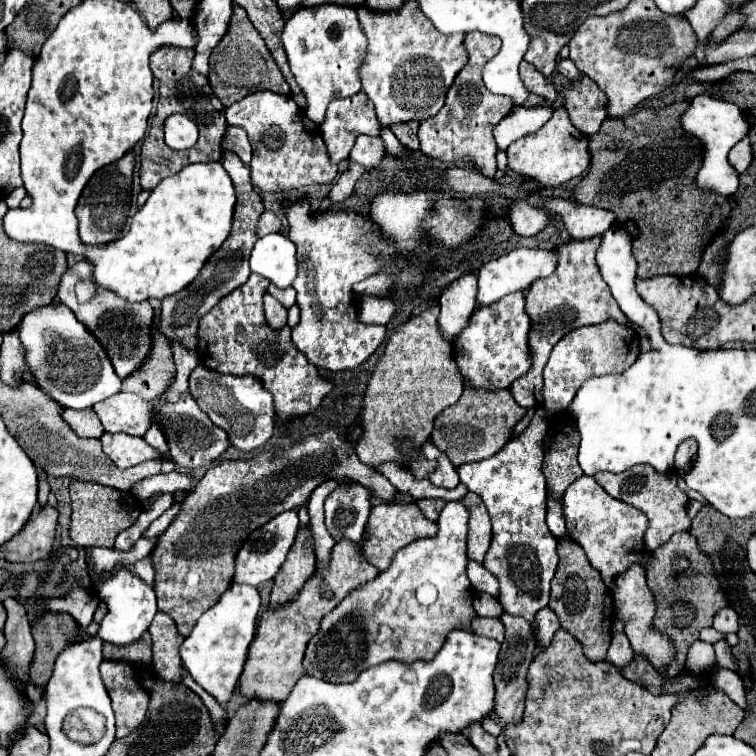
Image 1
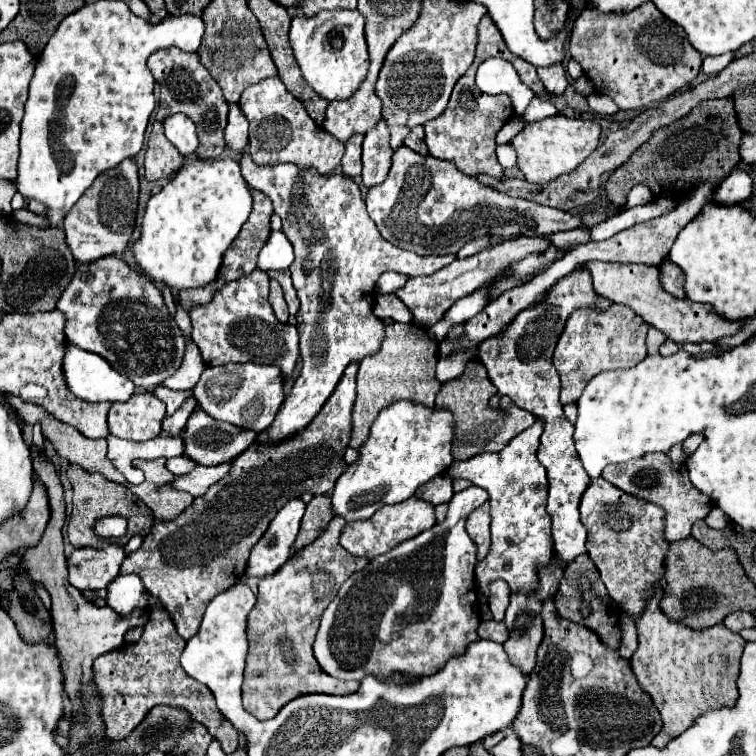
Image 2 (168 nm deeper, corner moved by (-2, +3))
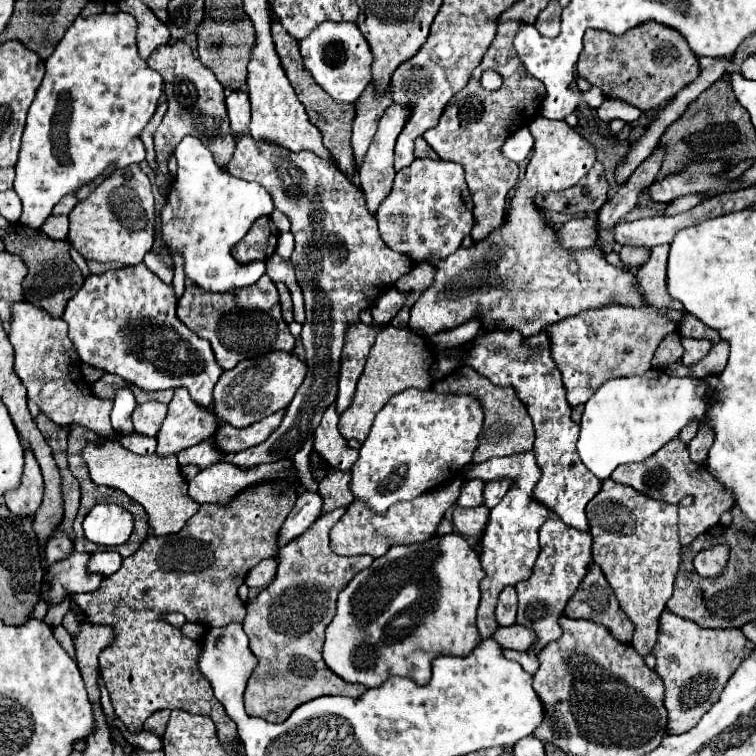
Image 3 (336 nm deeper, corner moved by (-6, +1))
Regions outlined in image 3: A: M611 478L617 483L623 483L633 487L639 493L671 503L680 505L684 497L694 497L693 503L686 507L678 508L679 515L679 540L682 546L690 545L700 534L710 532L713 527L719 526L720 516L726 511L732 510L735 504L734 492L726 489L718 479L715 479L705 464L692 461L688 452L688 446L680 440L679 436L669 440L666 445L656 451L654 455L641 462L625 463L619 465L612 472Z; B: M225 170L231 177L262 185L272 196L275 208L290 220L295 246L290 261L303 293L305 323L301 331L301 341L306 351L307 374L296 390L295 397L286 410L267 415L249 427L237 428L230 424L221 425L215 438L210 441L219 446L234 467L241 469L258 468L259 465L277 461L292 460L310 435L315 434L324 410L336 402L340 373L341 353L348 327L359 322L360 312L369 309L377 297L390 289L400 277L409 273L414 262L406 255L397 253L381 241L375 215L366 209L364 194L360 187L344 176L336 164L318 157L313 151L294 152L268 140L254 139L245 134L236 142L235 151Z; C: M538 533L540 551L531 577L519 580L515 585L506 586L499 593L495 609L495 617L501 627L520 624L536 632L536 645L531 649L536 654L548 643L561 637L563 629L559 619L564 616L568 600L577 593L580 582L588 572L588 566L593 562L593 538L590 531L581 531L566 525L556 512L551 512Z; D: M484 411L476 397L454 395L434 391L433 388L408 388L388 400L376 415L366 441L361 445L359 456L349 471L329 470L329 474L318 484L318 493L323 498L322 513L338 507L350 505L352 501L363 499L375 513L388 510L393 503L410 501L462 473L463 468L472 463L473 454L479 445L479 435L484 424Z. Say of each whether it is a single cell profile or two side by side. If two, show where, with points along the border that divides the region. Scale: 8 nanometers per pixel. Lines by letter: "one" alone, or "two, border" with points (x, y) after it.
A: one
B: two, border (286, 410), (279, 425), (262, 442), (244, 448), (228, 457)
C: two, border (514, 585), (517, 597), (515, 616), (517, 623)
D: two, border (350, 470), (349, 489), (354, 498)

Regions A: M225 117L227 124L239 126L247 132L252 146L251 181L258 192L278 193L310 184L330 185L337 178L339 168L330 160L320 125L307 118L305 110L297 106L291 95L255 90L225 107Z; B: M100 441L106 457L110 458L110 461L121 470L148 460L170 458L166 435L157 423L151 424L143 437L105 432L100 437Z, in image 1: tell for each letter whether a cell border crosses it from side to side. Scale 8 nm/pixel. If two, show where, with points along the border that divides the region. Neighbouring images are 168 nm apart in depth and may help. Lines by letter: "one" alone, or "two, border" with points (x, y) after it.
A: one
B: two, border (143, 436), (148, 443), (161, 453), (163, 458)

